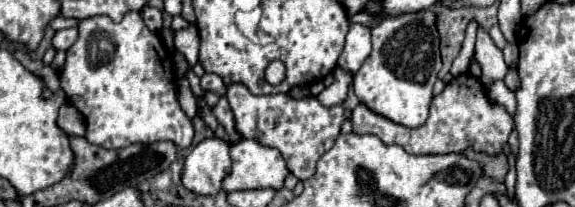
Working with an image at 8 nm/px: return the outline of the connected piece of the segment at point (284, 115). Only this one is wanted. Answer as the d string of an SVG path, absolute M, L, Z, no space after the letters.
M226 85L226 99L234 113L234 125L242 139L254 139L264 147L274 147L282 153L288 169L300 181L316 173L318 159L334 145L344 123L344 107L324 107L314 95L294 99L290 95L252 95L246 85Z

